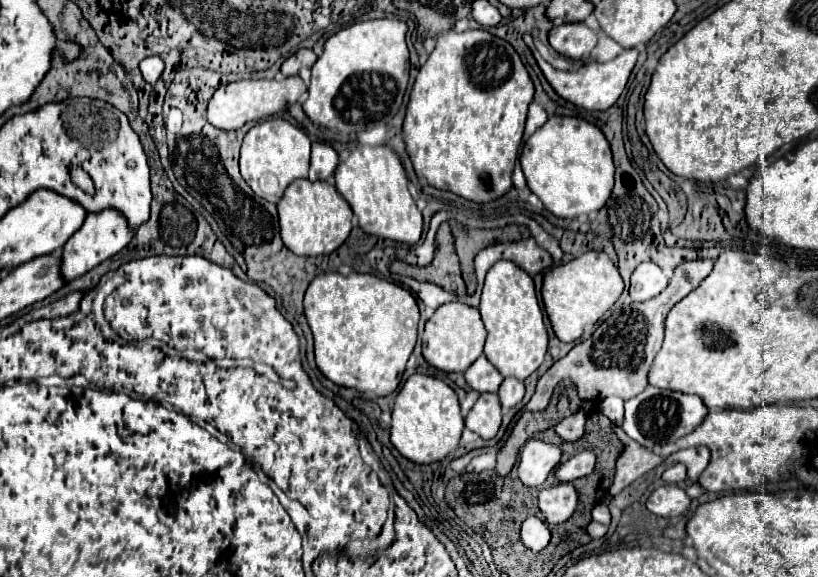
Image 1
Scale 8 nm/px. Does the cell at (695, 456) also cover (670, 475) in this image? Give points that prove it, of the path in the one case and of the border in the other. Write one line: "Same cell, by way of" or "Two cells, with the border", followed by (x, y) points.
Two cells, with the border (667, 466), (671, 466), (673, 464), (676, 464), (677, 462), (683, 463), (687, 467), (687, 481)

